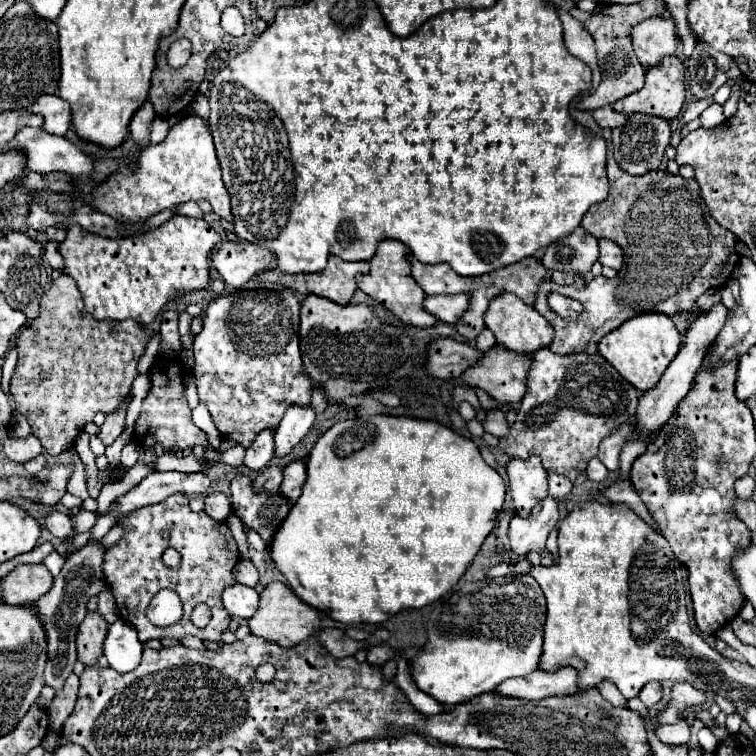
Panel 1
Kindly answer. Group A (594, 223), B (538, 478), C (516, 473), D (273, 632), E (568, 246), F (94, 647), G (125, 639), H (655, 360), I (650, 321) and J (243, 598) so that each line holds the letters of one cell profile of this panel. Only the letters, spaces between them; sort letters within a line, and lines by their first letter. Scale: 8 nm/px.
A
B C
D
E
F
G
H I
J

